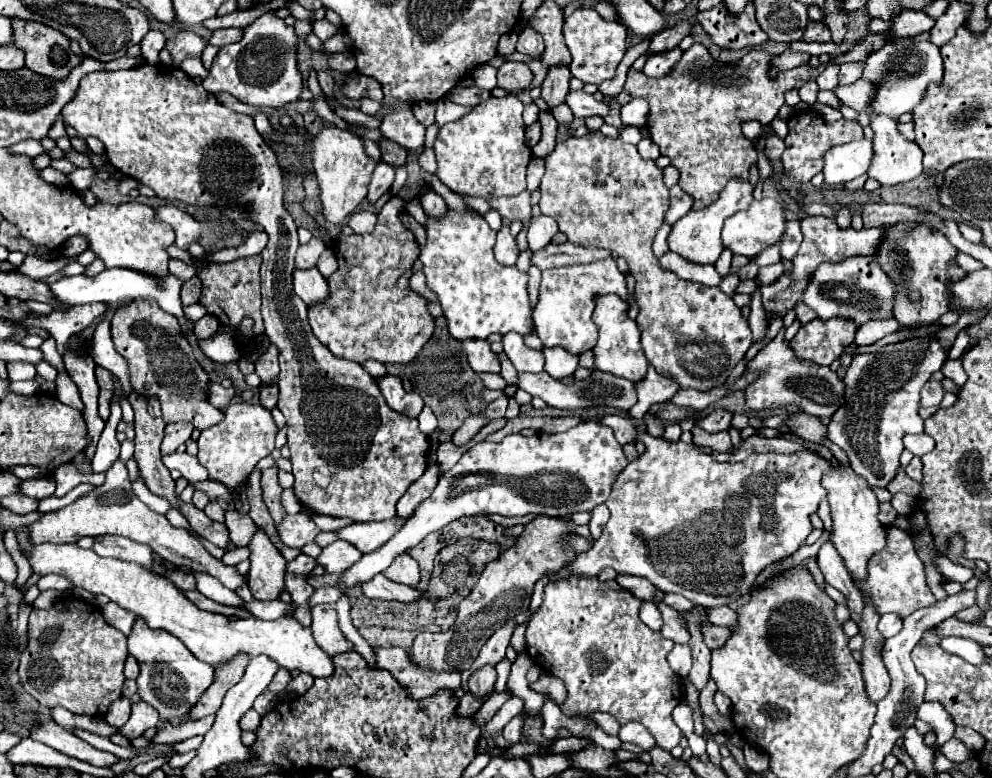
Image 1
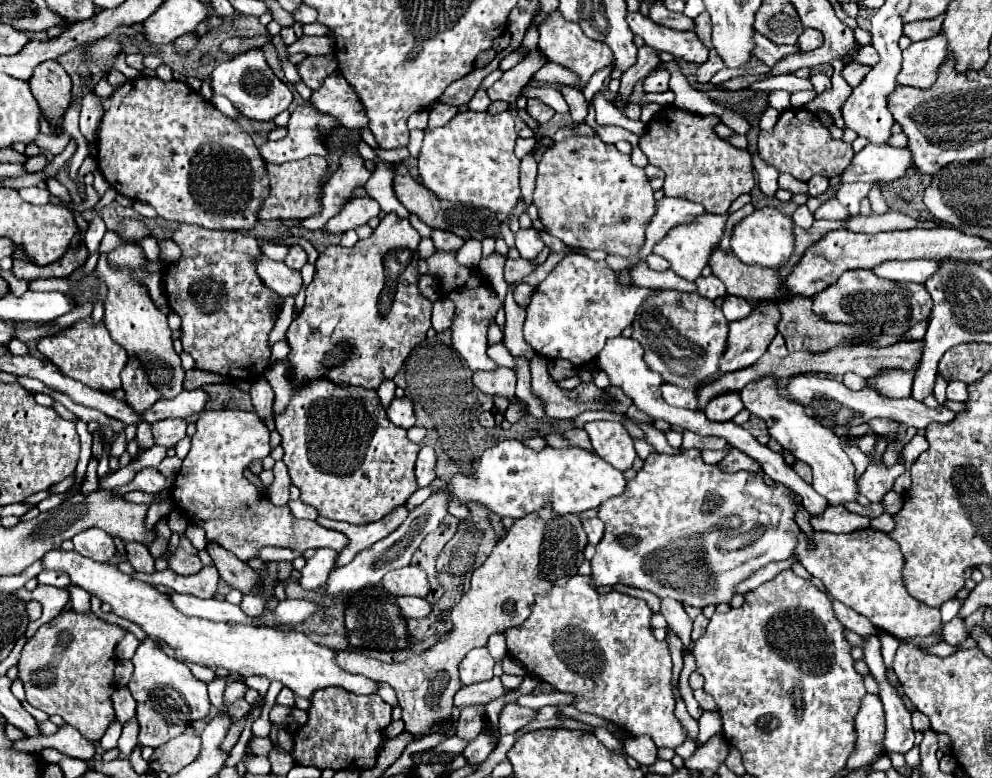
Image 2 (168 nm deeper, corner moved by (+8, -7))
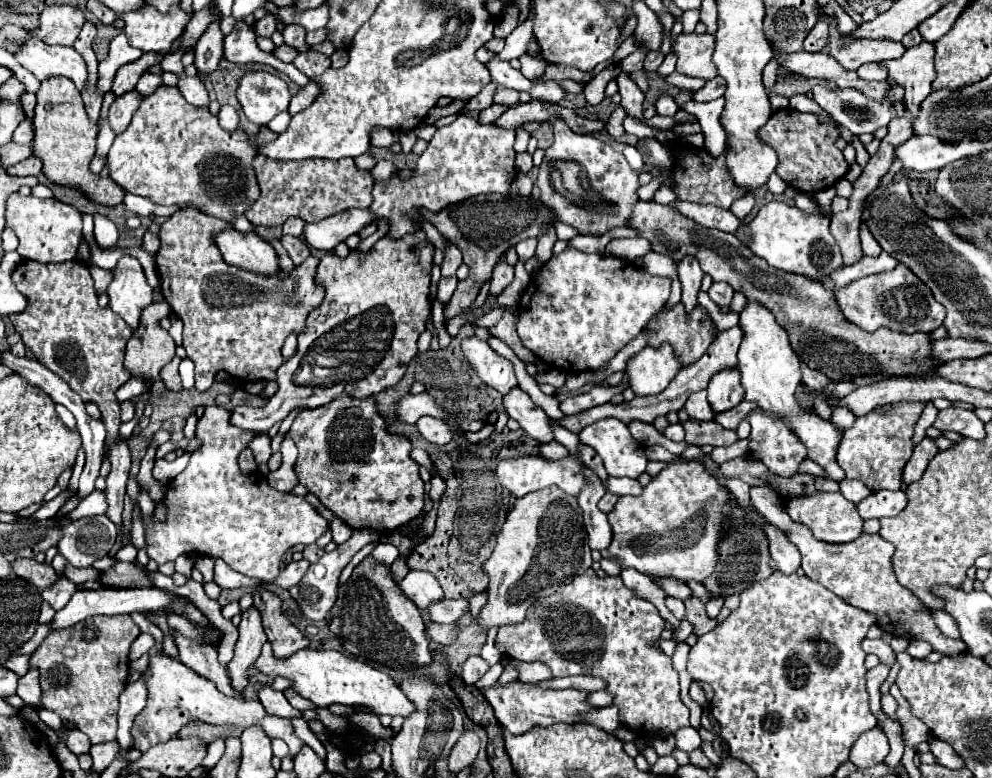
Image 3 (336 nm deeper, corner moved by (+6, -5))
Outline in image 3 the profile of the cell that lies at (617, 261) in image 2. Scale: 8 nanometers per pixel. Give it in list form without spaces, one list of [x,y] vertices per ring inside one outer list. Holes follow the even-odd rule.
[[[680,200],[674,202],[672,206],[680,214],[684,214],[688,218],[694,218],[704,228],[716,228],[716,230],[734,234],[738,230],[738,226],[740,226],[740,220],[730,210],[724,210],[724,208],[718,208],[718,206],[692,204],[692,202],[680,202]]]

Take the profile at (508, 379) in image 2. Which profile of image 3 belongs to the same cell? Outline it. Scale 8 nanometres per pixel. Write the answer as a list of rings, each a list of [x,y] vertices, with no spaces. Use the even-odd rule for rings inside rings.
[[[514,388],[510,394],[506,394],[504,406],[508,416],[514,418],[520,424],[520,428],[538,444],[548,444],[554,440],[548,414],[542,408],[538,408],[524,390]]]

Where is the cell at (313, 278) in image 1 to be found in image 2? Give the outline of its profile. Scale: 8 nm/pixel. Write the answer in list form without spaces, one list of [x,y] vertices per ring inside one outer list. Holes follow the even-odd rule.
[[[260,256],[256,264],[256,272],[260,280],[276,292],[280,298],[294,298],[302,290],[302,276],[298,270],[288,268],[284,262],[274,262],[266,256]]]

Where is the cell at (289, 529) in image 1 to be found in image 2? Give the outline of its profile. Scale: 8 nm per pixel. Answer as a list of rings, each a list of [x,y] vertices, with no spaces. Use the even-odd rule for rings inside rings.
[[[206,410],[200,414],[196,422],[196,434],[192,436],[192,448],[182,462],[182,468],[174,480],[172,500],[178,510],[182,510],[188,520],[202,526],[206,530],[206,538],[218,542],[222,548],[234,552],[240,560],[250,560],[256,556],[258,548],[262,546],[278,546],[278,548],[292,548],[292,550],[334,548],[342,552],[348,546],[348,538],[336,530],[328,530],[318,526],[310,520],[298,520],[292,516],[288,506],[276,508],[268,502],[266,496],[258,498],[258,490],[250,484],[244,476],[244,470],[254,462],[266,456],[266,448],[270,450],[270,430],[268,426],[254,414],[244,410]]]

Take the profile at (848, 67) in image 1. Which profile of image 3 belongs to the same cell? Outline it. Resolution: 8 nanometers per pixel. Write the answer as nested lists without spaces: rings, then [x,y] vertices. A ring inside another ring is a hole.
[[[866,64],[866,66],[860,66],[858,68],[858,76],[862,80],[886,80],[888,78],[888,72],[880,64]]]

